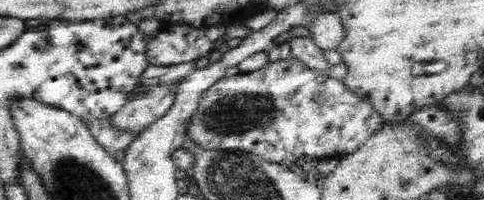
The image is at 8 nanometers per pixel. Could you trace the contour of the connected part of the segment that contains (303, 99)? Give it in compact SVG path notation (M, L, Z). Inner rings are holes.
M285 59L268 63L251 73L225 76L203 92L198 107L190 117L189 141L195 141L199 150L241 150L253 153L266 161L283 166L295 166L300 159L342 157L355 151L373 132L386 122L371 104L357 95L349 95L343 84L322 71L307 68L303 63Z

